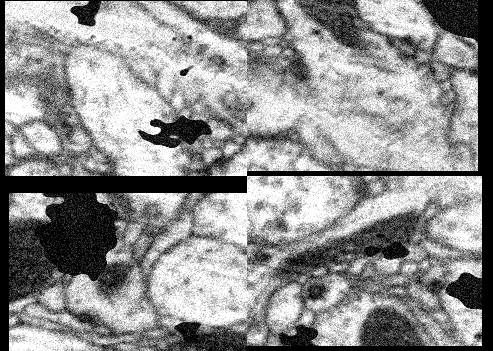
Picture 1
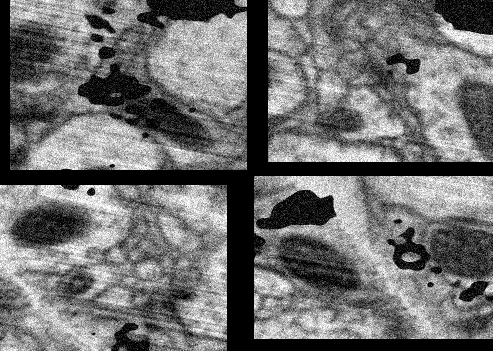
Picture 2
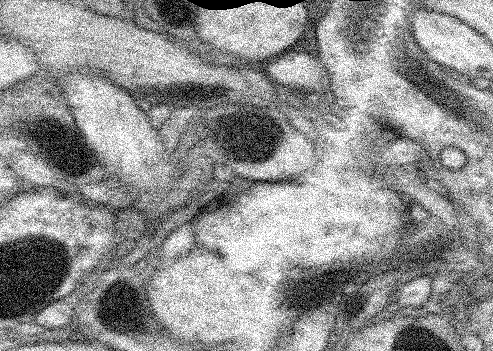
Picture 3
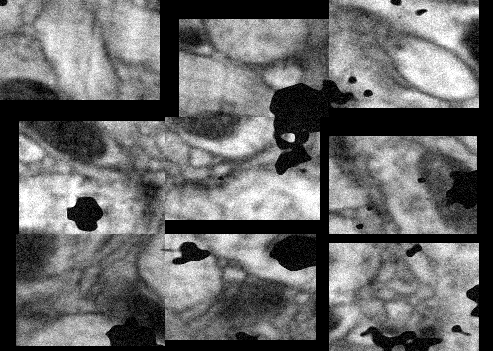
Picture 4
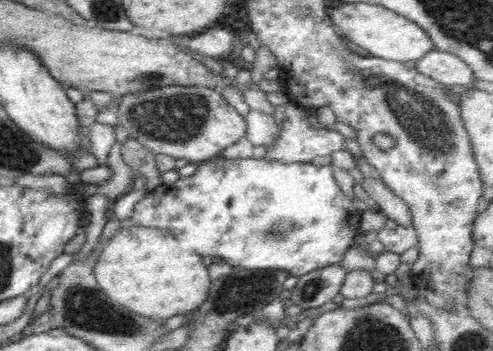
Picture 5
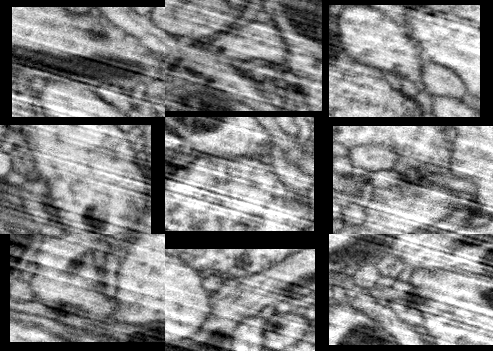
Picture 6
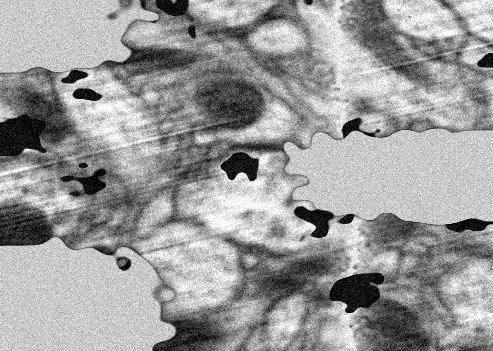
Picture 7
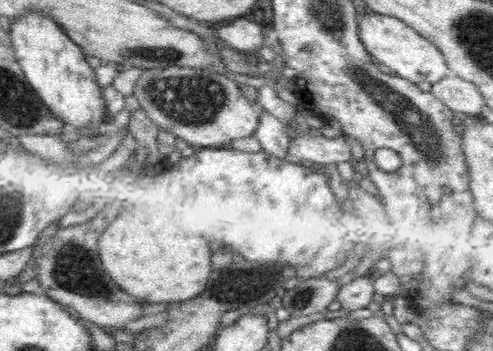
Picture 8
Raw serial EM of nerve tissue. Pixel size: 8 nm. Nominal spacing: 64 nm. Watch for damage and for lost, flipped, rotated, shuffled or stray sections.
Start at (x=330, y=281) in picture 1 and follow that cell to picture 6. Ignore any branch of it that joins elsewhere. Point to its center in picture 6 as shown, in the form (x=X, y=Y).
(x=282, y=330)

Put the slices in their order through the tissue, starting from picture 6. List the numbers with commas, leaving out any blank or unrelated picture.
6, 1, 7, 3, 8, 5, 4, 2

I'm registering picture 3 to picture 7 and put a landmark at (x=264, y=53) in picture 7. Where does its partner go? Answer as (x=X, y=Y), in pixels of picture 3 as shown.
(x=286, y=87)

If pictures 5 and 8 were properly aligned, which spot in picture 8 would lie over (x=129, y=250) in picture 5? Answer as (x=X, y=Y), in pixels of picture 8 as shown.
(x=135, y=222)

